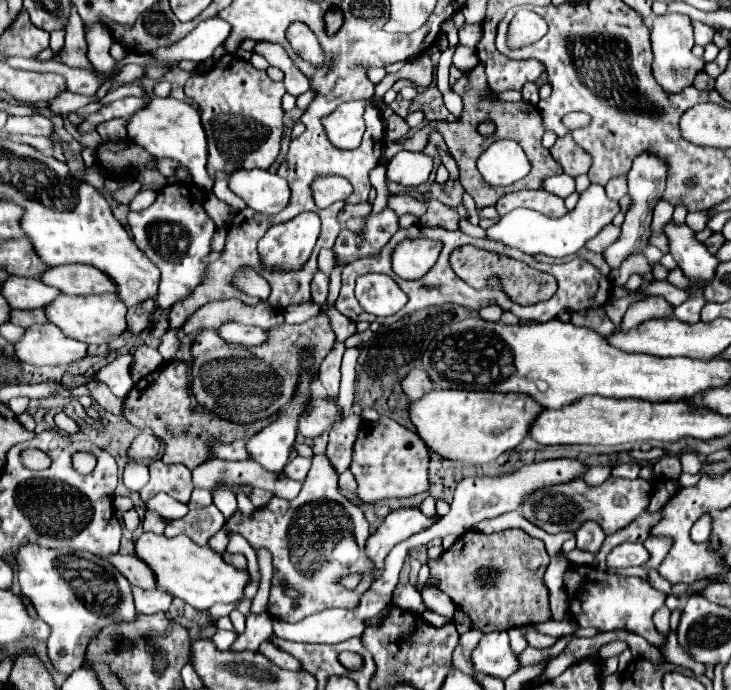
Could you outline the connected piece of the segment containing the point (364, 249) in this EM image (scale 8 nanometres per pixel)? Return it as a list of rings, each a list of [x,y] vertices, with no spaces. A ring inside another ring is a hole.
[[[385,208],[381,214],[367,218],[361,234],[343,228],[335,240],[333,250],[341,264],[349,264],[357,258],[377,254],[397,230],[399,230],[399,222],[395,212]]]

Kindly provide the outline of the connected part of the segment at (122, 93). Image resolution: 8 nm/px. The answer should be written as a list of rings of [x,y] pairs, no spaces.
[[[125,84],[125,86],[119,86],[115,90],[111,90],[105,98],[103,98],[103,104],[109,104],[113,100],[119,100],[119,98],[127,98],[127,96],[143,96],[145,92],[137,86],[137,84]]]

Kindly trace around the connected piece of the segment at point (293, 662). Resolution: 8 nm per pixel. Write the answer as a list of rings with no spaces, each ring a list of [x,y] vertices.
[[[265,642],[265,656],[267,656],[273,664],[277,664],[279,668],[285,668],[285,670],[301,670],[301,662],[299,662],[295,656],[291,656],[289,652],[277,648],[277,646],[271,644],[271,642]]]

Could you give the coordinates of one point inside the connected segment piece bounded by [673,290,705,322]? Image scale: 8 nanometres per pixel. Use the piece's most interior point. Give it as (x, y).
(689, 311)

